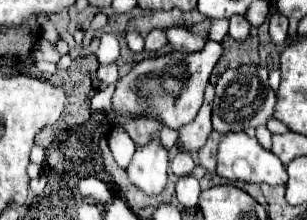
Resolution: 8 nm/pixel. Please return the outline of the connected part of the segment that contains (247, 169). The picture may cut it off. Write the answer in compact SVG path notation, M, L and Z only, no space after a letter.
M226 133L222 135L222 141L220 141L220 149L218 149L218 169L216 173L220 177L226 177L226 179L240 179L240 181L246 181L246 183L268 183L268 185L284 185L286 183L286 167L282 165L282 161L262 149L262 145L258 143L256 137L248 137L246 133Z

